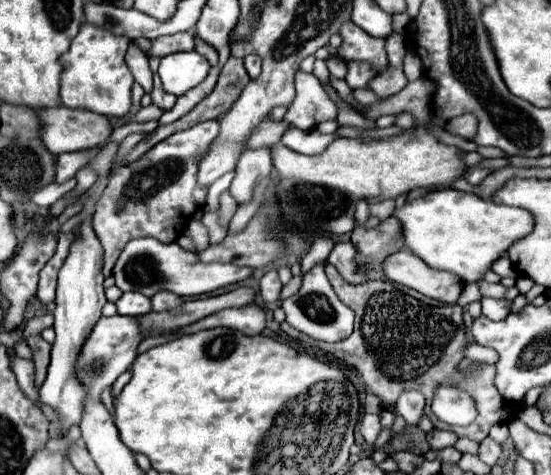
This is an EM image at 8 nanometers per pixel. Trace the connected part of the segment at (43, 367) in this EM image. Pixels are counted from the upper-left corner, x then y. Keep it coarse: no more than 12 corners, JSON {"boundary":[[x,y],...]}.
{"boundary":[[31,335],[27,345],[33,351],[35,385],[41,387],[51,361],[51,343]]}

